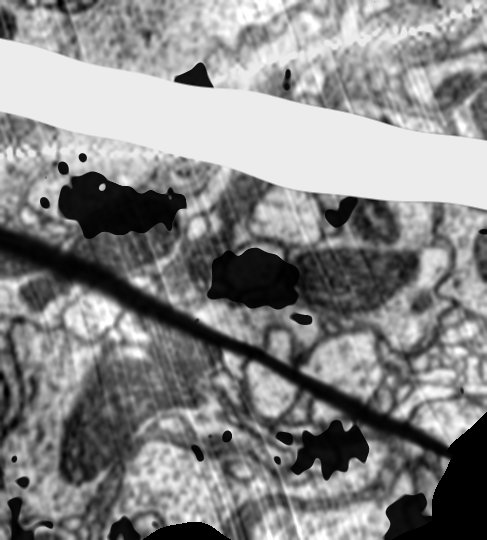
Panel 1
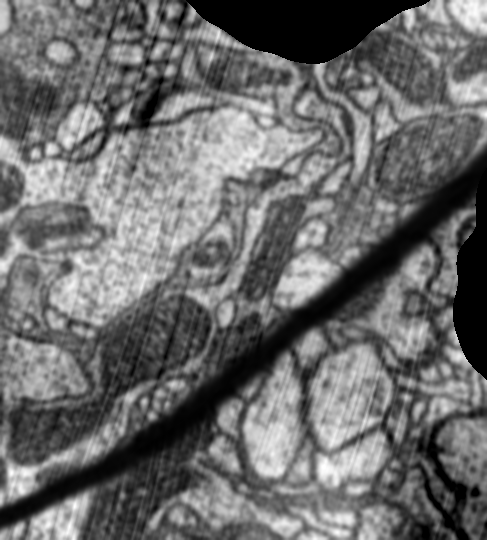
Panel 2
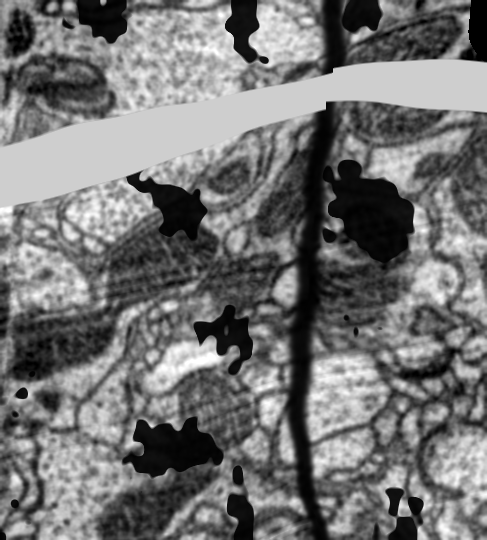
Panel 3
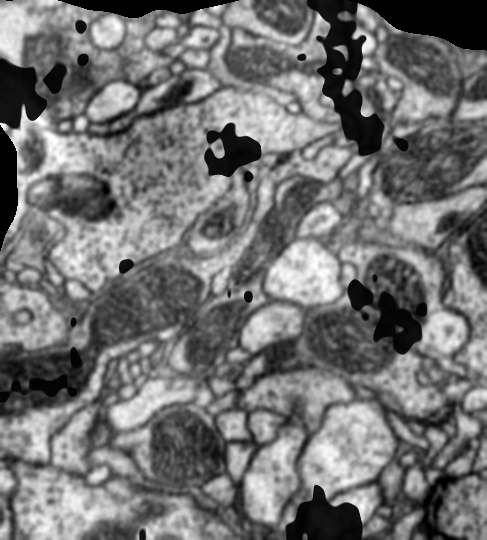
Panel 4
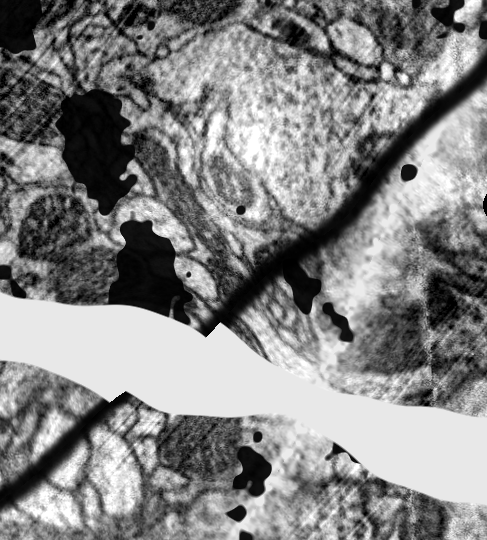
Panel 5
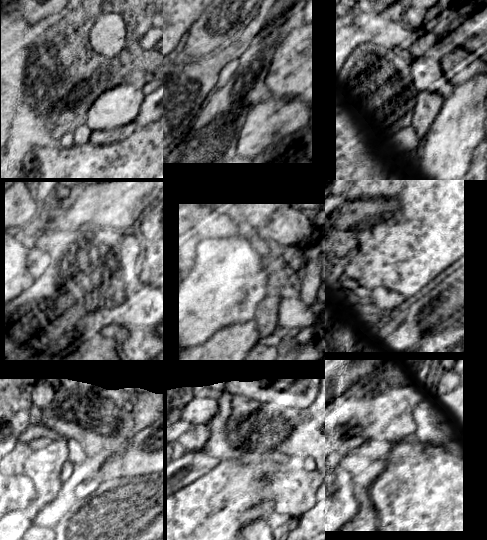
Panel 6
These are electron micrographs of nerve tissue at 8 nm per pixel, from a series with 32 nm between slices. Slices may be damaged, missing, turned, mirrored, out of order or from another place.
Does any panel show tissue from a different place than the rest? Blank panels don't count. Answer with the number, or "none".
none

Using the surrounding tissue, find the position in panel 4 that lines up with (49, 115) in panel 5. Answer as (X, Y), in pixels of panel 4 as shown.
(405, 170)

